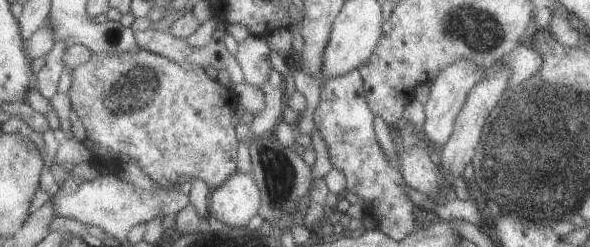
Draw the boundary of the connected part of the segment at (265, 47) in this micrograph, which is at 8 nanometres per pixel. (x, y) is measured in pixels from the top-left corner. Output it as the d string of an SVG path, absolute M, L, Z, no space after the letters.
M253 34L246 42L239 44L237 59L243 66L247 82L262 90L274 72L270 58L272 50L266 36Z

